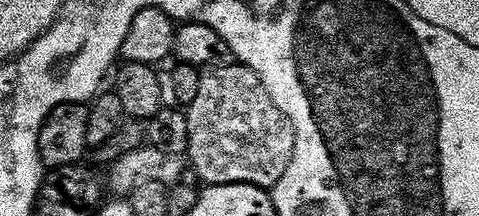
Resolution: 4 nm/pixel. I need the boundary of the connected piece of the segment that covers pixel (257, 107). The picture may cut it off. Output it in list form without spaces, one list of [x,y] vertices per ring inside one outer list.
[[[239,63],[213,65],[201,72],[198,95],[186,106],[186,127],[186,161],[205,186],[250,183],[271,190],[282,179],[294,151],[288,116],[270,99],[262,79]]]

